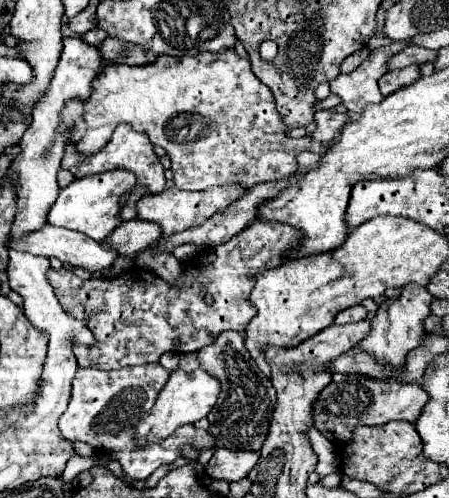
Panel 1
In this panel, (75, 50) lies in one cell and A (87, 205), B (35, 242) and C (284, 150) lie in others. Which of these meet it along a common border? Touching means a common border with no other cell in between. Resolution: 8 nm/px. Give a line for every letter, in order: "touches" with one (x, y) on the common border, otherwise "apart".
A: touches (51, 205)
B: touches (28, 233)
C: touches (80, 101)

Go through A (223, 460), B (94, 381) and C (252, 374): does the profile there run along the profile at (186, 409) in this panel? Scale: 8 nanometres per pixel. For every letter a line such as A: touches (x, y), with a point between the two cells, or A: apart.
A: apart
B: touches (148, 411)
C: touches (219, 384)

